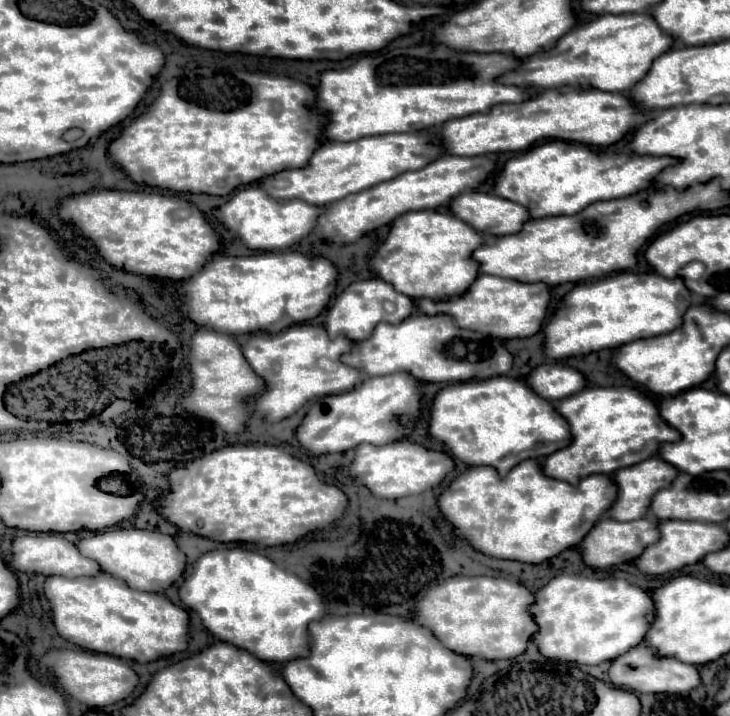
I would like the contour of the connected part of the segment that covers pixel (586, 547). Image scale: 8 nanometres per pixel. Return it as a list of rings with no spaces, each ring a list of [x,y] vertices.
[[[603,518],[597,522],[597,526],[593,526],[593,530],[589,530],[589,534],[581,540],[581,544],[577,546],[581,550],[583,562],[587,562],[587,566],[591,568],[609,568],[615,564],[623,564],[629,560],[635,560],[645,546],[657,542],[659,534],[655,530],[657,522],[655,520],[633,520],[633,522],[617,522],[611,518]]]

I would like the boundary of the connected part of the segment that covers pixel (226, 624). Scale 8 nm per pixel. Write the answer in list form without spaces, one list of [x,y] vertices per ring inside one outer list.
[[[227,548],[227,550],[211,550],[199,556],[195,562],[193,574],[183,580],[179,586],[179,598],[181,602],[195,610],[201,616],[203,626],[221,642],[229,642],[233,646],[241,646],[241,650],[247,650],[255,658],[263,662],[275,662],[285,664],[293,658],[307,656],[307,626],[311,620],[323,618],[323,600],[303,580],[299,580],[295,574],[285,572],[277,568],[269,558],[245,550],[245,548]]]

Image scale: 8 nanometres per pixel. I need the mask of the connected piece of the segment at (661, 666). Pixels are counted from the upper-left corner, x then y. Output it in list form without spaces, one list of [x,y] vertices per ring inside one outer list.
[[[639,644],[635,648],[631,648],[627,654],[617,656],[611,662],[609,680],[617,688],[625,688],[625,690],[639,692],[639,694],[661,694],[661,692],[677,694],[677,692],[687,692],[687,690],[695,688],[699,684],[699,672],[697,672],[697,666],[683,664],[675,658],[657,660],[655,652],[651,648],[647,648],[645,644]]]

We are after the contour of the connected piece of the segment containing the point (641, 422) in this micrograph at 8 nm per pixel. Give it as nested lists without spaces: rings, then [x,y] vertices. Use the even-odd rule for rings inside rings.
[[[585,388],[569,398],[559,400],[555,404],[555,408],[569,422],[573,442],[569,446],[549,454],[541,462],[541,472],[551,478],[559,478],[559,480],[565,480],[571,484],[579,482],[581,478],[585,478],[589,474],[613,474],[619,468],[633,466],[645,458],[655,456],[659,450],[659,444],[677,442],[681,438],[681,434],[677,430],[669,428],[663,420],[659,420],[655,402],[647,394],[641,394],[637,388]]]

